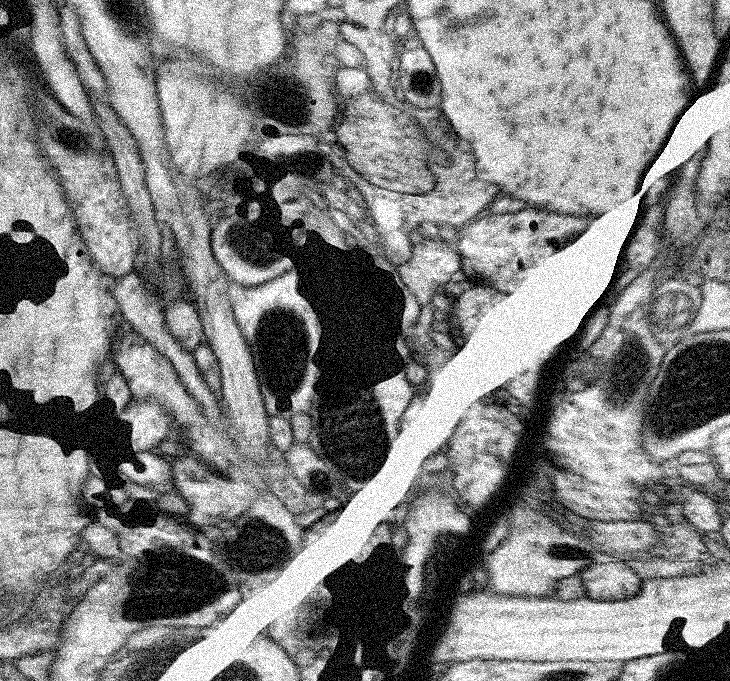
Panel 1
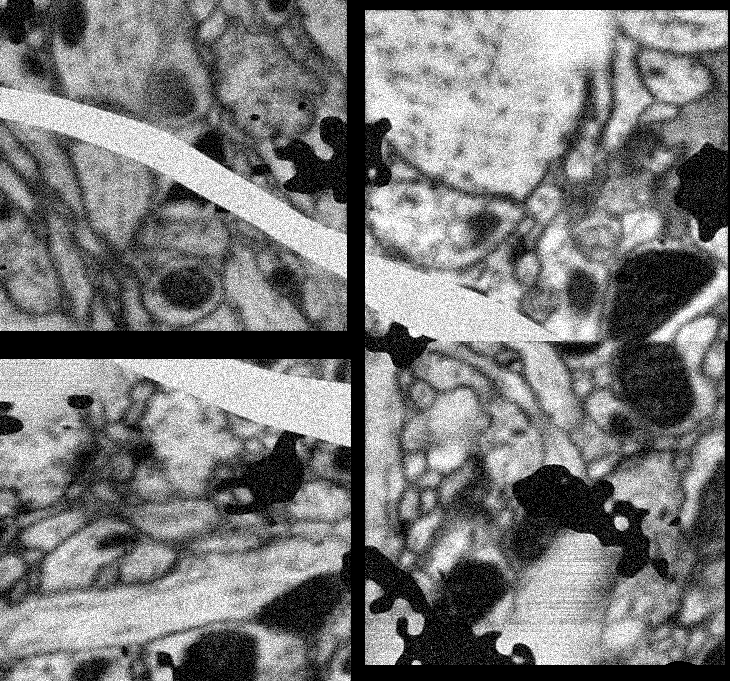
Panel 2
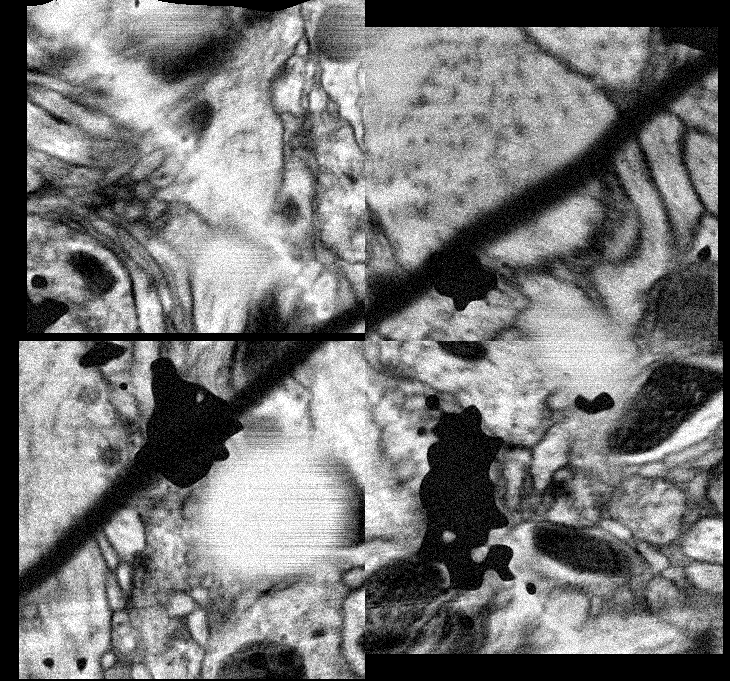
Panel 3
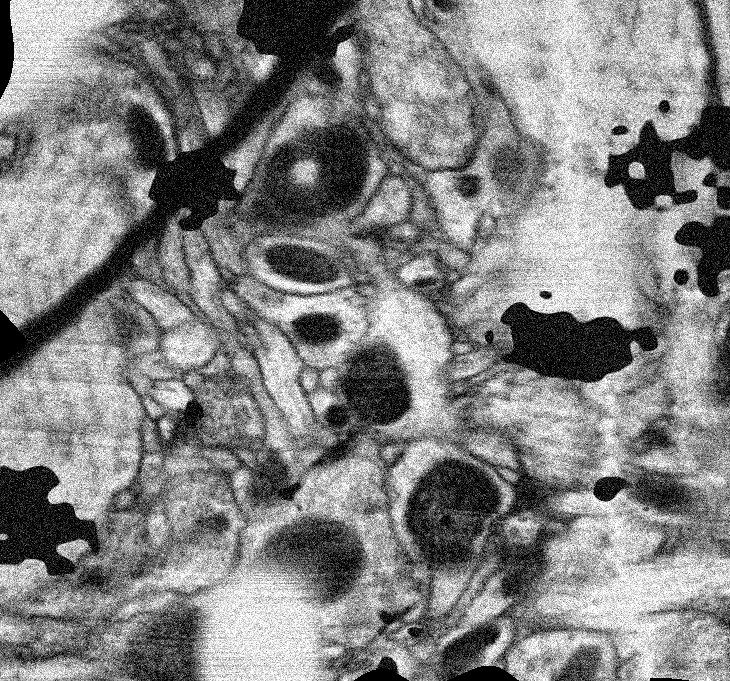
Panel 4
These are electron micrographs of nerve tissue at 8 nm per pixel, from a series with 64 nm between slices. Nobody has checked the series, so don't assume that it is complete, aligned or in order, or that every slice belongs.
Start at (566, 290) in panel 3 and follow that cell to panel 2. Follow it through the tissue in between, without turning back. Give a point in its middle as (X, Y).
(545, 201)

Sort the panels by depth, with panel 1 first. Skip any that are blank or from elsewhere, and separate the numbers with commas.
1, 2, 4, 3

